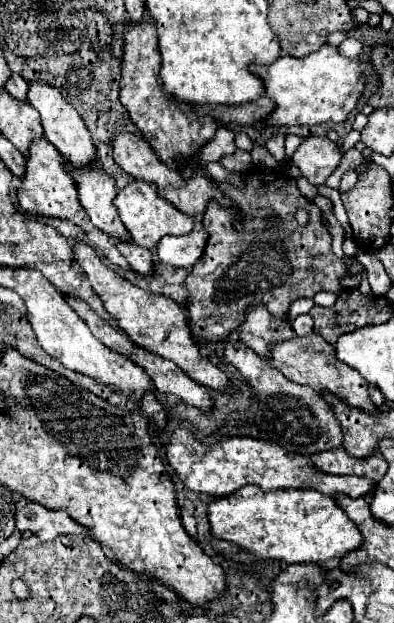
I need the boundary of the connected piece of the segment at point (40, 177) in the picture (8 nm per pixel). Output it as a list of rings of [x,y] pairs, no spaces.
[[[35,139],[31,143],[29,149],[29,157],[27,157],[27,171],[25,177],[21,179],[23,185],[17,193],[19,197],[19,205],[21,209],[25,209],[31,215],[43,215],[43,217],[55,217],[55,219],[67,219],[71,223],[75,223],[85,235],[87,239],[95,245],[95,249],[99,249],[103,253],[103,257],[107,257],[107,261],[111,261],[113,265],[121,265],[127,267],[127,261],[121,257],[121,253],[115,249],[115,243],[111,241],[111,237],[99,233],[99,229],[95,229],[95,225],[91,225],[87,213],[83,211],[79,197],[77,197],[77,183],[73,181],[73,177],[69,175],[69,171],[65,171],[63,167],[63,157],[59,155],[59,151],[45,139]]]

